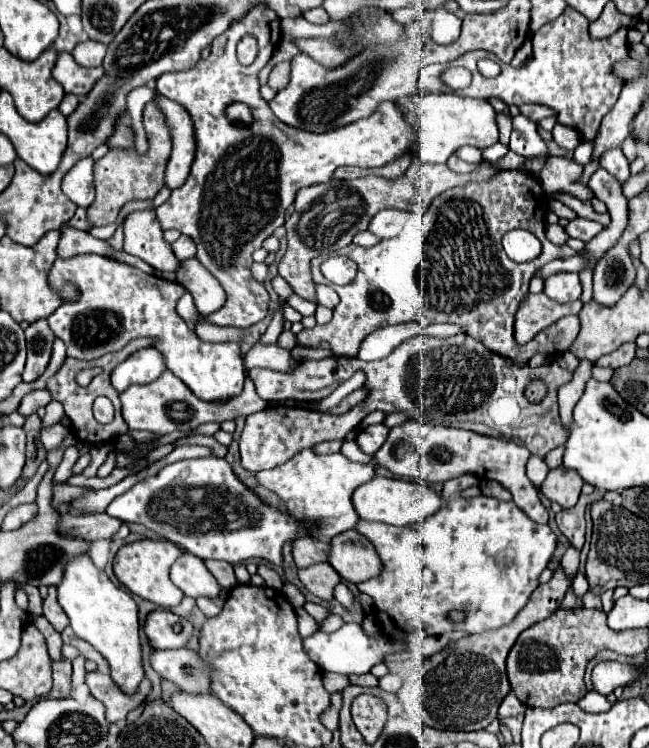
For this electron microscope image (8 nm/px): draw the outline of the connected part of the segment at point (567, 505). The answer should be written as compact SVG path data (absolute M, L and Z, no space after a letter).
M557 467L549 471L547 479L541 485L541 493L549 501L557 501L563 509L571 509L581 495L581 487L583 487L583 481L577 473L565 467Z

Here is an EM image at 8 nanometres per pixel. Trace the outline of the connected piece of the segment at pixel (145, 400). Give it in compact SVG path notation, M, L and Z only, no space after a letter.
M163 371L159 379L147 385L133 385L127 391L121 393L121 403L123 403L123 419L129 425L129 429L141 429L141 431L151 431L157 435L165 435L171 431L191 431L201 423L217 421L223 423L227 419L235 419L239 415L247 417L255 411L261 411L267 407L267 401L257 397L253 381L247 377L245 389L239 397L233 397L233 401L227 401L225 405L215 405L207 401L199 401L199 397L189 391L189 387L177 379L171 371Z

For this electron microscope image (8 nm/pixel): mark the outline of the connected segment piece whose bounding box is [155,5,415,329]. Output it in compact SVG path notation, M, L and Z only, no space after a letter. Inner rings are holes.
M253 7L245 19L235 21L225 33L221 33L213 41L211 55L207 59L197 61L193 69L185 69L185 73L165 73L157 79L157 91L181 105L187 107L187 111L193 115L195 121L195 133L197 133L197 155L195 163L191 167L189 179L183 187L175 189L171 197L155 211L161 229L177 229L183 235L191 237L197 245L197 259L199 263L221 283L221 287L227 293L227 303L221 307L217 313L209 315L207 321L221 325L221 327L237 327L237 329L247 329L255 323L259 323L269 309L269 295L263 287L263 283L257 283L251 277L251 253L261 247L261 243L273 235L277 227L285 223L285 213L293 205L295 195L301 187L307 185L317 185L317 183L327 183L335 169L351 165L351 167L383 167L401 155L405 155L415 141L413 127L405 121L405 111L399 107L395 101L383 101L373 115L363 117L361 121L353 121L353 125L345 125L341 129L329 131L329 133L309 133L301 129L291 129L277 121L273 111L269 109L267 101L261 99L259 95L259 81L257 73L265 67L269 57L275 51L275 45L281 39L279 33L279 23L281 19L265 9L265 7ZM253 35L259 43L259 53L257 59L249 65L243 67L237 61L237 43L245 37ZM231 103L245 103L251 113L253 113L253 123L249 127L237 127L231 123L225 115L225 109Z

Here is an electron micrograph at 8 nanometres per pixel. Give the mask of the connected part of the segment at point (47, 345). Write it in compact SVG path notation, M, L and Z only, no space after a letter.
M47 321L31 323L25 331L27 335L27 365L23 371L23 381L31 383L47 369L51 359L51 345L53 345L53 333L47 325Z

